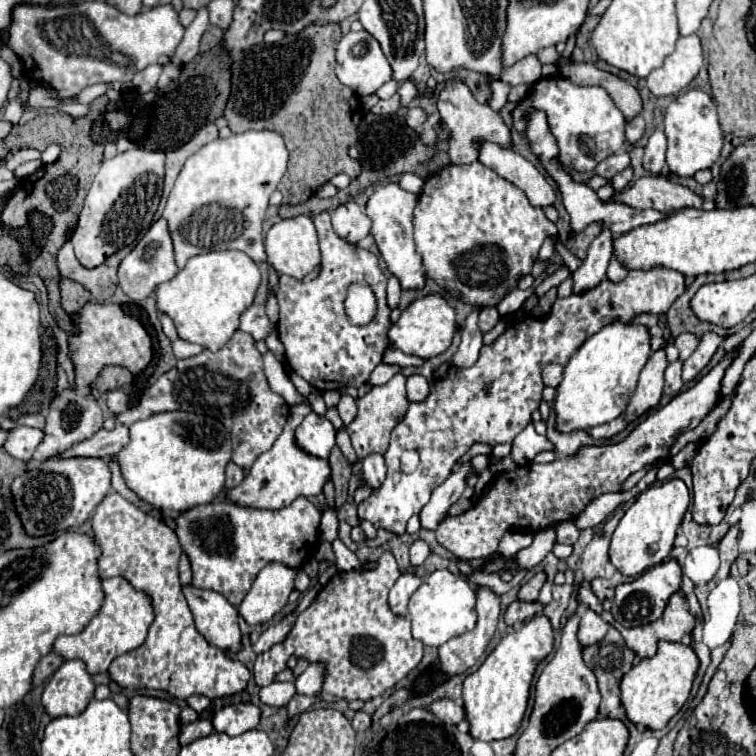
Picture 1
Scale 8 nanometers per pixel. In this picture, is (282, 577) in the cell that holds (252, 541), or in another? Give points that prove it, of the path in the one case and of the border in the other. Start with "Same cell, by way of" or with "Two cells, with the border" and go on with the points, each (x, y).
Two cells, with the border (237, 608), (243, 601), (243, 598), (249, 593), (259, 572), (267, 564), (284, 564), (286, 567), (297, 570)

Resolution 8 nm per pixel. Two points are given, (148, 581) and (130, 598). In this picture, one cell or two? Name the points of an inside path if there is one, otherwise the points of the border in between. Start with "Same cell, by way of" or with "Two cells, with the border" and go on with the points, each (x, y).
Two cells, with the border (102, 579), (125, 578), (135, 590), (149, 595), (150, 603), (153, 607), (154, 620), (149, 626), (145, 641), (139, 648), (126, 653)

